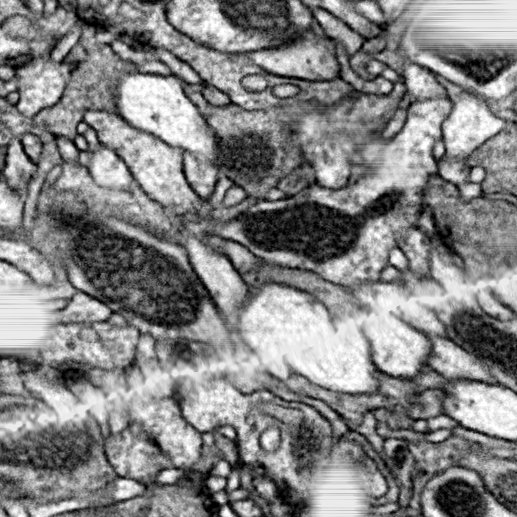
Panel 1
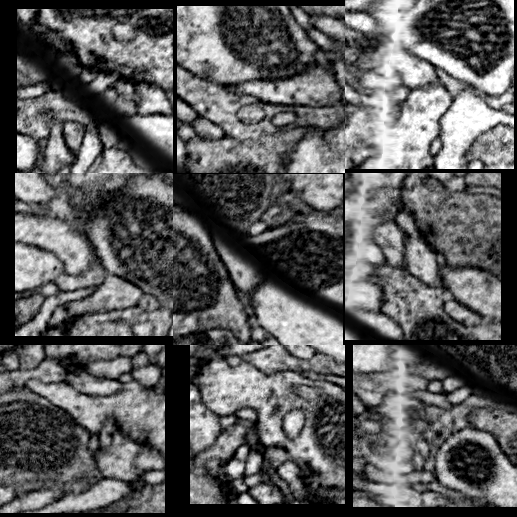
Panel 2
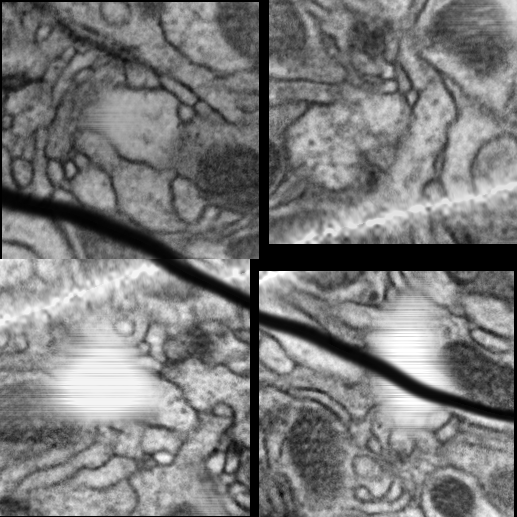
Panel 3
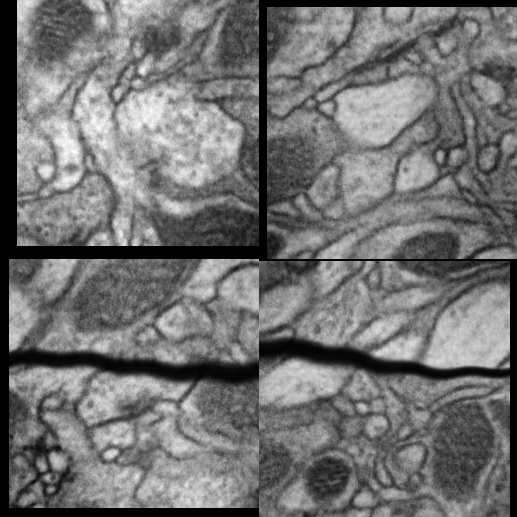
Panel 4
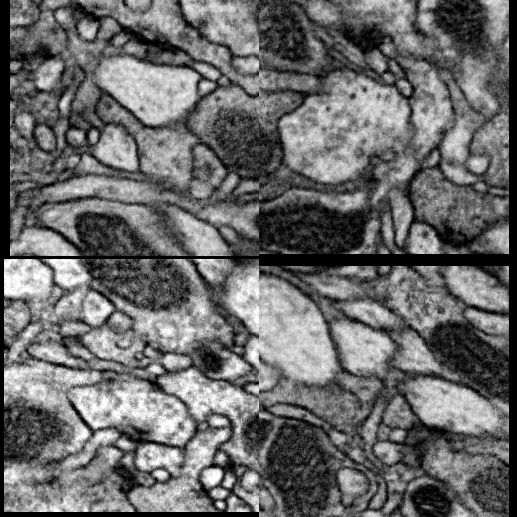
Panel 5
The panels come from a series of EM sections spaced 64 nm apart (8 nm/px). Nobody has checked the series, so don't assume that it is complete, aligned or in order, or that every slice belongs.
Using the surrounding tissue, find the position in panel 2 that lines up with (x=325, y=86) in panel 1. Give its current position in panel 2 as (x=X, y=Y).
(x=326, y=111)

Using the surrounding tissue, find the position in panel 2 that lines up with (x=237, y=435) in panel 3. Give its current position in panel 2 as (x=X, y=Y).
(x=260, y=436)

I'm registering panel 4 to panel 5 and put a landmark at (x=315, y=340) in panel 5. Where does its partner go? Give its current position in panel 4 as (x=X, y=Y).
(x=443, y=347)

